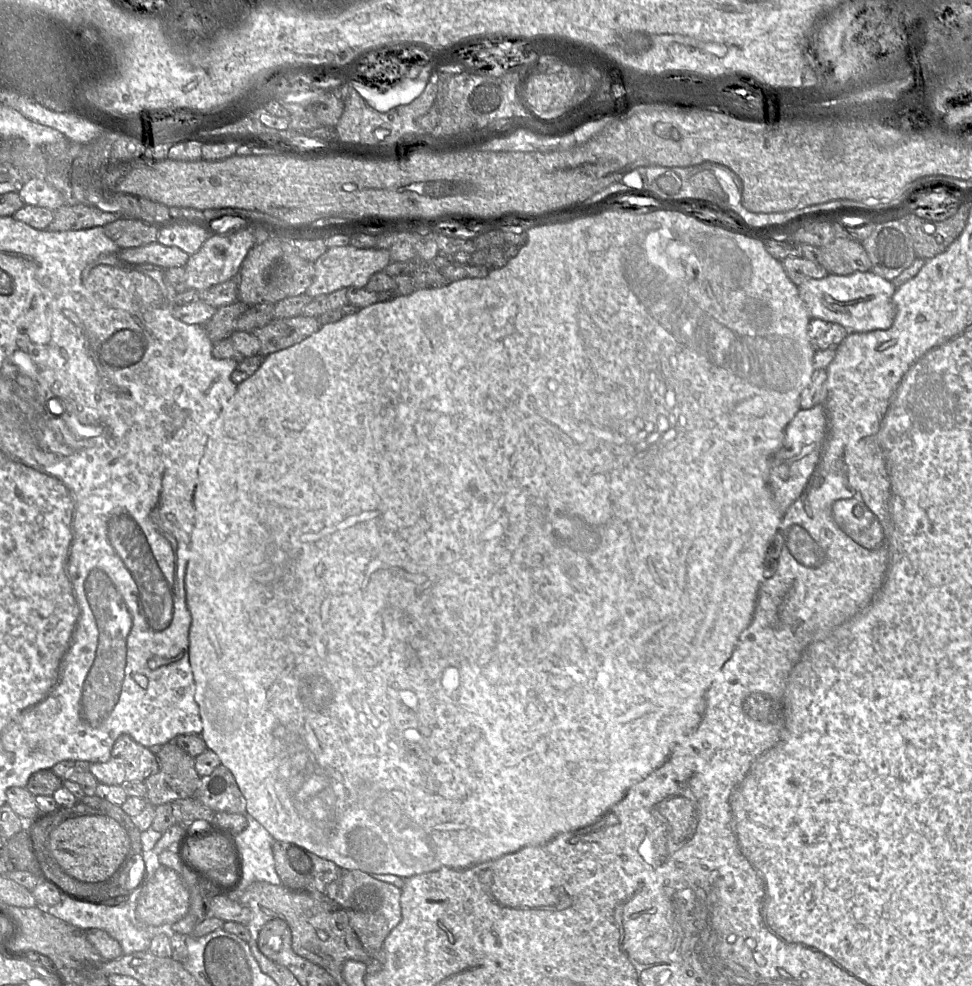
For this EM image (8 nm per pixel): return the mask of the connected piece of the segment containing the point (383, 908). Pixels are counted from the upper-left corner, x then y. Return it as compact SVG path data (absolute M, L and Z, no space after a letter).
M342 871L342 874L326 889L326 895L336 902L347 914L349 922L369 956L382 964L384 941L402 920L402 890L393 884L377 880L360 871Z

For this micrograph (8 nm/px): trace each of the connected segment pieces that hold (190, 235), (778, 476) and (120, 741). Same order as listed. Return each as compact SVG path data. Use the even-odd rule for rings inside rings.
M170 222L159 226L157 242L175 246L188 255L196 253L210 236L209 230L192 222Z
M818 404L810 409L800 409L786 427L783 445L774 454L769 472L769 487L773 499L783 515L800 497L814 474L821 459L822 442L826 431L827 416L823 404Z
M127 734L116 739L107 761L89 764L98 782L108 785L144 781L157 767L156 753Z

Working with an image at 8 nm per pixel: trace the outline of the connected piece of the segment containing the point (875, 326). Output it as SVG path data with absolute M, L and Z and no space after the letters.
M872 271L854 272L849 275L828 274L822 279L810 279L798 286L801 300L809 315L815 319L837 323L848 330L848 333L870 332L888 329L895 319L895 307L892 297L896 287L892 281L884 279Z

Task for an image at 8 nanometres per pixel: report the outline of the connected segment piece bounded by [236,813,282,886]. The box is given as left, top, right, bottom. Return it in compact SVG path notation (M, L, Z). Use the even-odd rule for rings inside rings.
M248 813L247 827L237 834L237 846L243 863L243 881L245 884L267 882L282 885L275 869L273 855L274 838Z

